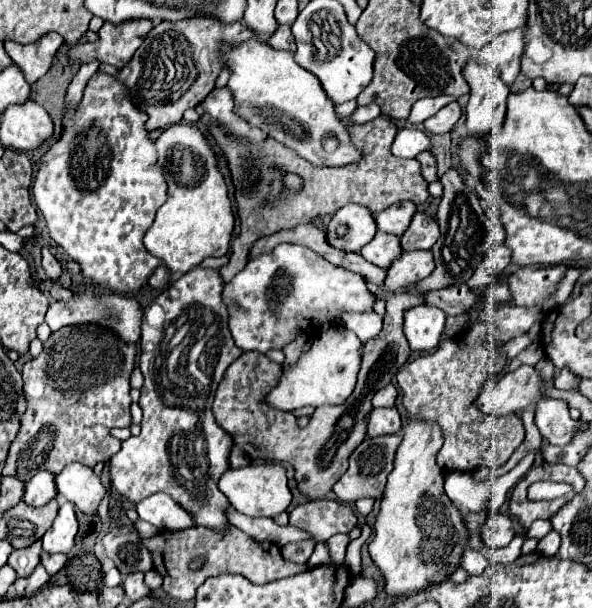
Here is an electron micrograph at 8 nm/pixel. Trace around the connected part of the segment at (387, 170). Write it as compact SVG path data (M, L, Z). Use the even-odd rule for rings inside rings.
M377 117L363 125L353 125L351 139L355 139L355 145L359 149L363 149L365 157L359 163L329 169L329 167L313 167L303 157L295 155L295 151L291 151L283 143L277 143L275 139L267 139L267 143L255 147L243 139L233 139L225 135L223 129L219 127L211 127L215 141L223 147L225 157L229 161L229 169L235 185L237 213L241 219L241 233L231 245L229 263L219 269L223 283L229 283L247 265L247 253L259 237L301 223L311 223L315 217L331 215L341 207L345 207L347 203L363 203L371 207L373 213L379 213L403 199L413 201L415 205L425 203L429 199L429 191L427 191L427 181L421 175L421 163L417 159L399 159L391 153L391 143L397 131L399 131L397 125L387 117ZM269 165L277 165L283 171L301 175L305 181L303 189L293 195L283 195L279 175L271 173Z

